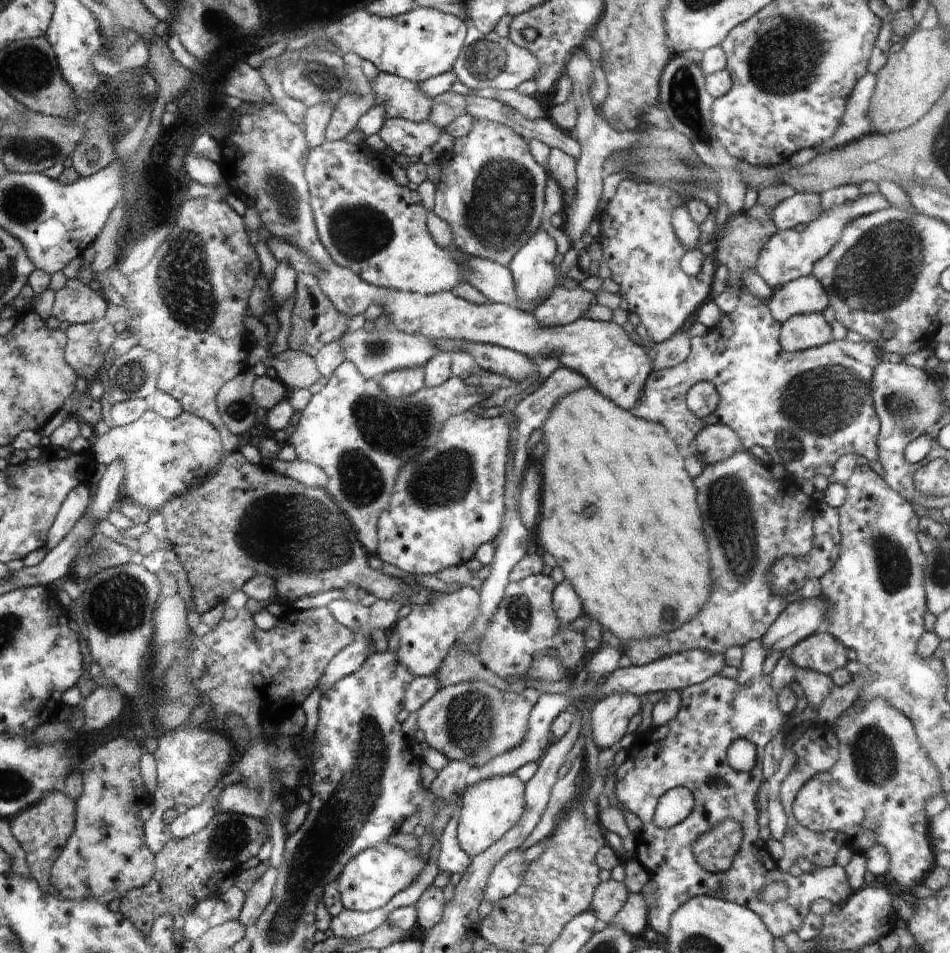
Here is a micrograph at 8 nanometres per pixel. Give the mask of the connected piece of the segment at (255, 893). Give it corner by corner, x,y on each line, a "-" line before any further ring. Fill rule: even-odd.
270,864
263,876
256,880
249,891
245,893
245,903
238,921
246,928
250,929
254,926
268,906
273,895
276,879
277,870

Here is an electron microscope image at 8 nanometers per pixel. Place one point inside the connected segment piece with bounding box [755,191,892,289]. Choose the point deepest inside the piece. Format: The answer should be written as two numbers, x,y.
790,254

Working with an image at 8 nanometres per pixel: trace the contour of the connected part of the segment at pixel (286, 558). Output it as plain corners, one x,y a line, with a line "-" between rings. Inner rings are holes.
240,450
226,454
215,468
216,472
204,478
204,484
192,488
188,496
179,496
180,500
173,500
160,510
165,518
173,551
186,571
188,584
192,588
193,604
185,606
189,611
202,615
220,602
226,602
233,592
240,591
244,583
255,574
268,575
275,579
285,574
296,574
298,560
300,573
315,577
327,575
336,579
336,584
344,580
354,582
360,588
365,587
368,593
378,599
400,601
402,606
410,606
412,609
429,601
432,592
424,586
409,585
405,580
385,575
369,567
368,552
358,540
353,524
325,489
306,486
289,476
273,471
267,465
252,464
246,461

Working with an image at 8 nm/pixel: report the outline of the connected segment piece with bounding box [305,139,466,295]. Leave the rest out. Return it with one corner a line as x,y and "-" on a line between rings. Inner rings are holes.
344,139
324,141
322,146
307,154
305,179
309,186
315,227
324,248
334,262
353,270
364,282
423,295
451,291
457,284
465,282
462,269
466,254
458,248
443,249
436,244
427,227
428,212
420,195
409,187
398,185
381,155
372,151
365,142
352,144

